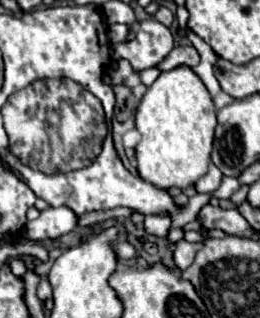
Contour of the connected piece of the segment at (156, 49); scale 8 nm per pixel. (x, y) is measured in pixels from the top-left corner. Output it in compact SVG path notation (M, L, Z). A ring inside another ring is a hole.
M153 18L143 20L135 26L133 40L113 46L113 58L129 60L129 64L135 72L157 66L159 62L163 62L169 56L169 52L175 46L171 30L167 26L163 26L161 22L151 22L151 20Z

